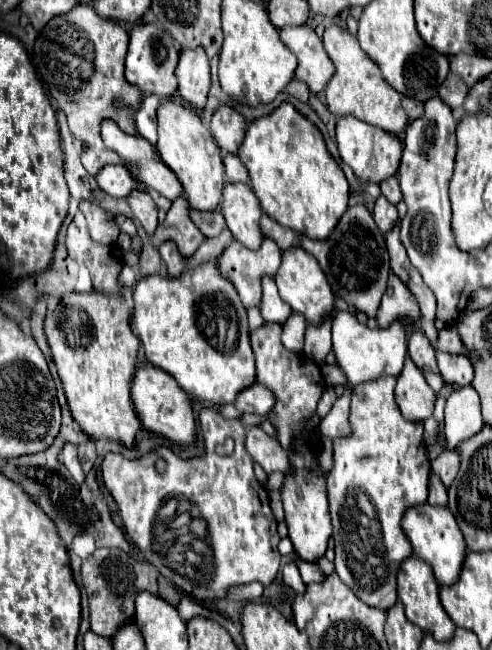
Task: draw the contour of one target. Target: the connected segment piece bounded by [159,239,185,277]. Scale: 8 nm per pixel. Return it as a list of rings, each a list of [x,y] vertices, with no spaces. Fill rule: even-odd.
[[[169,239],[169,241],[165,241],[163,245],[161,245],[161,257],[163,257],[163,261],[165,261],[165,265],[167,265],[167,271],[169,271],[169,275],[171,277],[177,277],[177,275],[181,275],[183,273],[183,257],[181,257],[181,253],[179,253],[179,249],[177,249],[177,245]]]

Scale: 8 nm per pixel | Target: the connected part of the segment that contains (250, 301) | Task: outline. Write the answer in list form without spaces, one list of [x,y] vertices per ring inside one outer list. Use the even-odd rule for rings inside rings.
[[[263,239],[259,249],[247,249],[245,245],[235,241],[217,259],[221,275],[233,283],[245,307],[259,305],[261,301],[259,281],[263,275],[275,277],[279,265],[281,265],[281,249],[271,239]]]

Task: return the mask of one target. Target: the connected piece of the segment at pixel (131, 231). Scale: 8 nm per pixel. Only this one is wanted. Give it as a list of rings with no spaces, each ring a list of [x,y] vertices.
[[[115,215],[115,217],[113,217],[113,221],[119,225],[119,231],[127,233],[129,237],[133,237],[133,235],[137,233],[137,227],[135,227],[133,219],[129,219],[129,217],[125,217],[125,215]]]

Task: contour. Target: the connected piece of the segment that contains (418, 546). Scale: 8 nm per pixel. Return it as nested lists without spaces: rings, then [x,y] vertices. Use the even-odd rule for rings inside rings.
[[[429,503],[415,505],[405,511],[401,525],[413,545],[413,553],[433,567],[433,573],[435,573],[439,585],[453,585],[459,577],[461,563],[467,553],[467,545],[465,545],[461,529],[457,527],[457,521],[453,519],[451,511],[447,507],[437,507],[437,505],[429,505]]]

